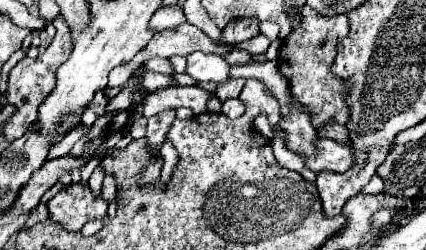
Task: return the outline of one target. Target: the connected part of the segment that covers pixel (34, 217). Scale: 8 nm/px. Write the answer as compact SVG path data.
M41 202L33 212L31 212L31 216L29 216L29 220L25 222L25 226L23 228L29 228L29 226L33 226L33 224L37 224L37 222L43 222L43 220L47 220L49 218L49 210L47 210L47 204L45 202Z

